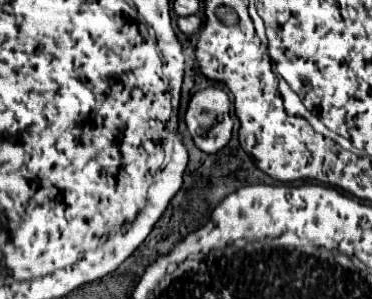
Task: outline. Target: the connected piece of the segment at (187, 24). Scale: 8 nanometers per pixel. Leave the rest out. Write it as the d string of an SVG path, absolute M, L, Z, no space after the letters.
M185 16L185 18L177 18L175 24L177 24L177 28L179 28L183 34L193 34L193 32L199 30L201 18L197 18L197 16Z

